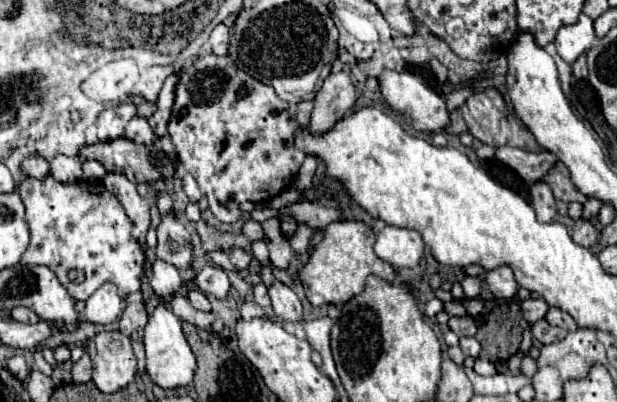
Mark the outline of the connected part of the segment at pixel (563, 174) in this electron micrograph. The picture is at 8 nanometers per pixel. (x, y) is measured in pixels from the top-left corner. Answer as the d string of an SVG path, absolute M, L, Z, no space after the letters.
M558 163L558 165L544 177L544 181L550 185L550 189L554 191L554 197L556 197L556 199L564 199L566 203L570 203L570 201L580 201L580 203L584 203L584 201L588 199L586 195L582 195L582 193L572 185L570 173L568 173L568 169L566 169L562 163Z

